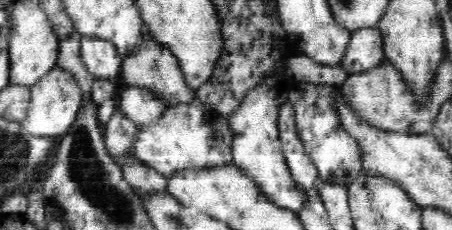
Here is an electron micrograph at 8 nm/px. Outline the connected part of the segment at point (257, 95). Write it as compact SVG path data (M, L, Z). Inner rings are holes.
M273 69L272 72L266 73L261 83L245 93L241 103L227 118L229 130L233 135L231 164L252 178L272 204L299 214L304 208L305 191L293 183L292 173L289 172L283 156L282 142L279 140L279 112L288 98L285 80L282 70Z

